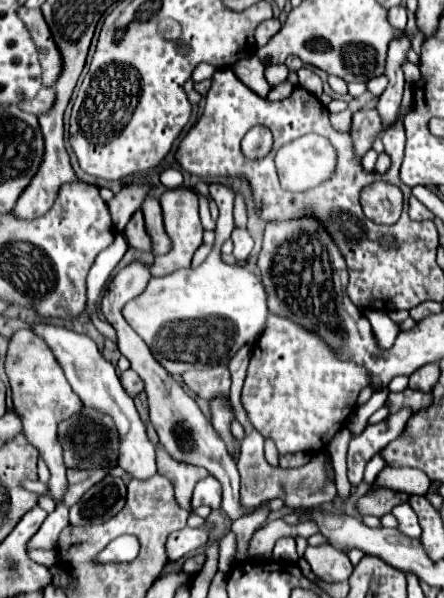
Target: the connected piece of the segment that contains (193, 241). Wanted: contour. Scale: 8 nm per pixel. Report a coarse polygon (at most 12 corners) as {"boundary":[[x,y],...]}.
{"boundary":[[190,188],[161,196],[173,248],[155,256],[153,276],[189,268],[203,242],[199,202]]}

